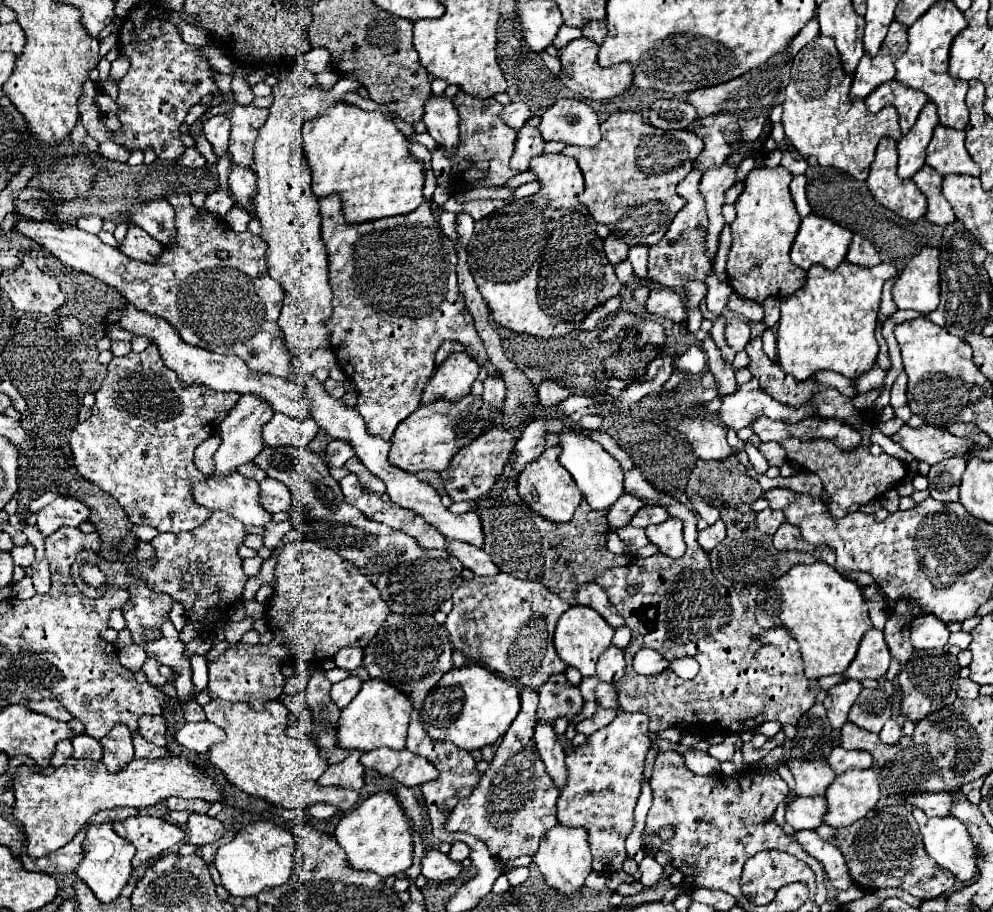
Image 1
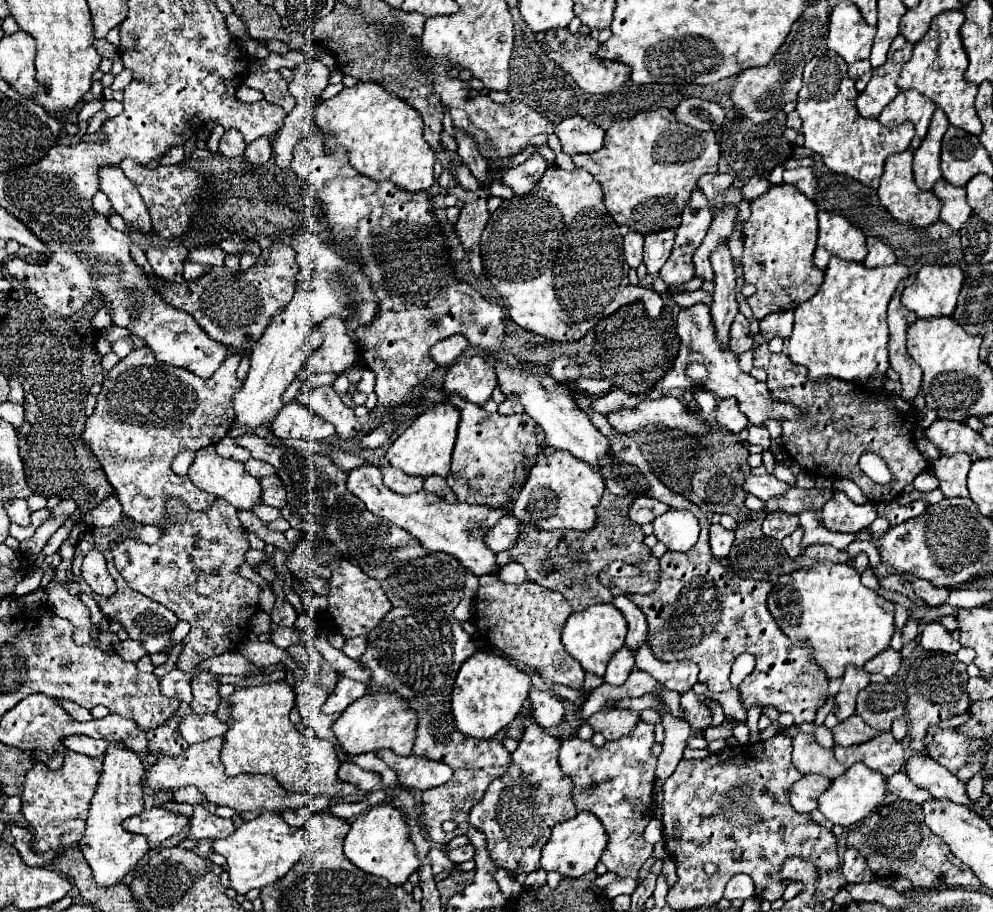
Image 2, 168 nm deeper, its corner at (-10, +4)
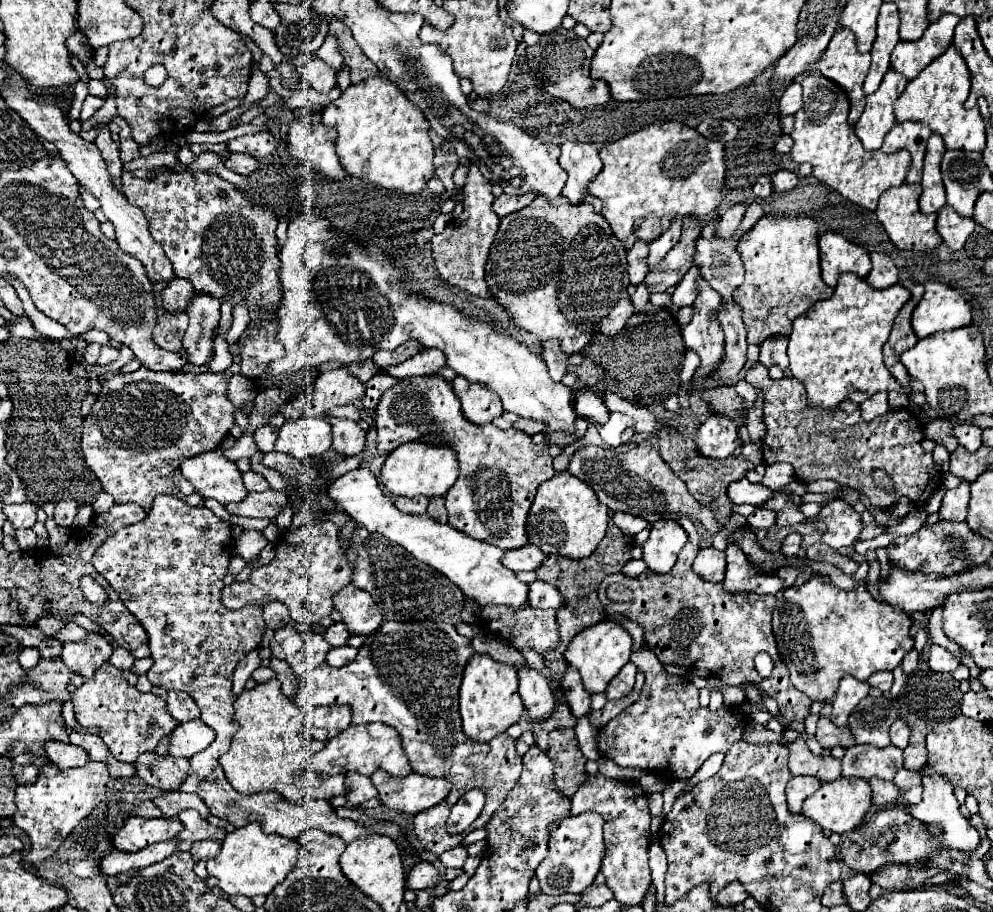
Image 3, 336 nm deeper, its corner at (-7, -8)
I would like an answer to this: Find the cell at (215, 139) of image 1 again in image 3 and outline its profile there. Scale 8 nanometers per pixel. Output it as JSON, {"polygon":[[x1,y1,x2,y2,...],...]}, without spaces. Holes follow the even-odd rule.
{"polygon":[[232,153,224,165,240,175,252,175,258,169,258,161,254,157,244,155,244,153]]}

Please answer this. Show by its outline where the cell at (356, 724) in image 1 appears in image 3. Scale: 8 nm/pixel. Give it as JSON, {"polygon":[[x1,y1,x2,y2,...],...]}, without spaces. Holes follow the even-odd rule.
{"polygon":[[384,723,350,725,338,737,330,739,322,751,314,753,312,759,308,759,308,769,330,775,348,773,348,771,356,771,360,775,372,775,376,769,384,769,394,777,406,777,412,773,412,767,400,743,400,735,390,725]]}

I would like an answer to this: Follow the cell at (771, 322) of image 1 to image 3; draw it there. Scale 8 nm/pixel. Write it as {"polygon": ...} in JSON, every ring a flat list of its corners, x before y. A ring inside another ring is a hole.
{"polygon":[[776,335,776,337,766,339,766,341,760,345,760,363,766,365,766,367,776,365,776,367,780,367,780,369,786,369,786,367,788,367,786,345,788,345,788,339,782,337,782,335]]}

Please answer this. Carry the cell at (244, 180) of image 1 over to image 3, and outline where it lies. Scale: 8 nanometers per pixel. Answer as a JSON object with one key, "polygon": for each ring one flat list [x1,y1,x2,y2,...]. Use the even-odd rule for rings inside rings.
{"polygon":[[258,131,254,135,242,135,227,142,232,153,248,153,256,159,268,157,276,151,276,141,270,131]]}

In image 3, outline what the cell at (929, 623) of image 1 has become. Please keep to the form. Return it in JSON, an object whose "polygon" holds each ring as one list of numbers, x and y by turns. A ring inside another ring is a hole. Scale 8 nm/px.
{"polygon":[[932,645,930,653,928,653,928,665,930,665,932,671,954,671,960,663,946,649,942,649,938,645]]}

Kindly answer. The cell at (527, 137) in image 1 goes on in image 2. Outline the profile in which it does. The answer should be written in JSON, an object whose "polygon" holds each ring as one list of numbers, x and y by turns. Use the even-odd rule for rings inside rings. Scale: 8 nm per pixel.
{"polygon":[[533,153,525,163,505,171,503,185,511,187,515,195,525,195,537,185,537,181,541,179,541,175,547,167,549,167,549,163,545,161,545,157,539,153]]}

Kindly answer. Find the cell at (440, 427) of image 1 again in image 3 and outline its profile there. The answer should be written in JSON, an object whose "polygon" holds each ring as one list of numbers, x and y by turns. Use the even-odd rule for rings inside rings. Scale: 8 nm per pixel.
{"polygon":[[410,441,400,445,386,457,380,479,384,487,396,497,442,497,458,479,458,461,450,447,432,447,420,441]]}

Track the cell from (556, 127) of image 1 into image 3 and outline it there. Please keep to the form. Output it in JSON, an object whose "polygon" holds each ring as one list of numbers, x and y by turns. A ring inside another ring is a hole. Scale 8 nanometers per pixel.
{"polygon":[[566,141,562,147,562,155,560,155,560,167,568,173,568,181,562,189,562,195,572,201,572,205,584,203,586,195,588,195,588,183,596,179,596,175,602,171,602,159,598,157,598,149,590,143,570,143]]}

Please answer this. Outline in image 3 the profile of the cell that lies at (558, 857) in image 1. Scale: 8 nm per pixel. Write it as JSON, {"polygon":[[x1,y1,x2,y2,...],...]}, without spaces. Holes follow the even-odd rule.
{"polygon":[[598,813,570,815,564,819,556,819,550,825,548,839,548,855,536,869,536,877,540,881,540,889,546,895,560,893,580,893,588,885,592,885,594,877,600,871,604,859,604,835,602,835,604,819]]}

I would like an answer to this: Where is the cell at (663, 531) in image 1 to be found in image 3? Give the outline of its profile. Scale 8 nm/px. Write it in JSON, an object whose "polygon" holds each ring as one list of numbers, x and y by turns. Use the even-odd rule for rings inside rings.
{"polygon":[[658,521,652,525,652,533,644,543,642,561,650,571,664,575,674,567,686,541,686,531,678,525,678,521]]}

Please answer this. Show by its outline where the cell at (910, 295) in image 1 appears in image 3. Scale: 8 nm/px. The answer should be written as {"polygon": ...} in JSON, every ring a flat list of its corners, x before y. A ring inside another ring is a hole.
{"polygon":[[934,281,924,287,926,293,912,313,912,327,918,339,940,331,960,329,972,321,972,309,956,289]]}

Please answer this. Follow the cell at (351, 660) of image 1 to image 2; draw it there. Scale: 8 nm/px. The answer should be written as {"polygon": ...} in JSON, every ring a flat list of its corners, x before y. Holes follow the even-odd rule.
{"polygon":[[355,637,355,639,347,639,345,645,343,645,343,653,351,659,359,659,363,653,365,653,365,647,367,647,367,641,363,637]]}

